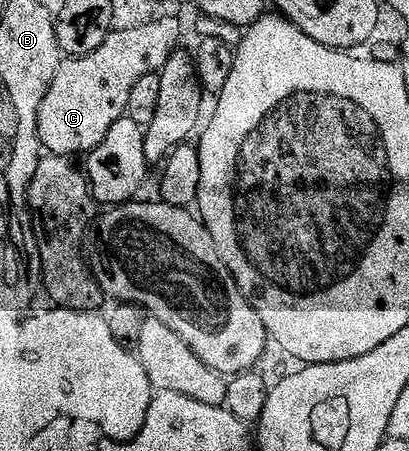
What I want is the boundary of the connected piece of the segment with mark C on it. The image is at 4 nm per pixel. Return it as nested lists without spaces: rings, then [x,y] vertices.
[[[165,16],[162,20],[139,22],[134,29],[113,30],[101,46],[93,53],[76,58],[62,59],[57,77],[49,84],[47,94],[37,111],[37,136],[41,139],[41,147],[46,153],[66,158],[77,158],[82,154],[93,152],[107,138],[107,130],[115,126],[121,117],[127,113],[127,98],[131,98],[131,90],[139,78],[150,74],[157,74],[173,52],[178,50],[177,39],[181,36],[181,24],[171,17]]]

